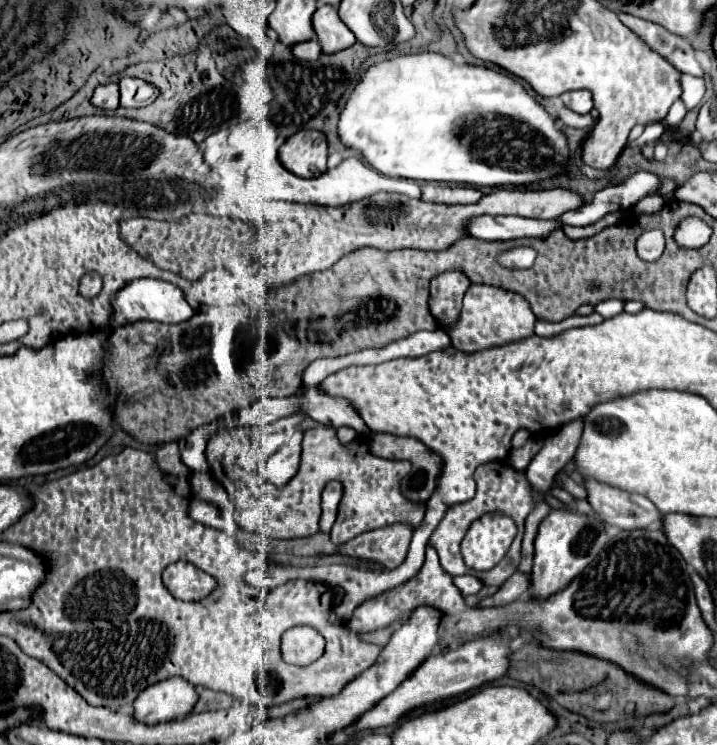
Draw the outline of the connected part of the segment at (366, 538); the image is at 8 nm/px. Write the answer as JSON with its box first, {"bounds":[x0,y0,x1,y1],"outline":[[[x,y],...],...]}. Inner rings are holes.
{"bounds":[341,523,413,569],"outline":[[[407,523],[387,525],[383,529],[375,529],[345,543],[341,547],[341,553],[355,555],[367,561],[371,559],[375,563],[381,563],[385,569],[395,569],[403,563],[407,555],[411,535],[413,535],[413,527]]]}

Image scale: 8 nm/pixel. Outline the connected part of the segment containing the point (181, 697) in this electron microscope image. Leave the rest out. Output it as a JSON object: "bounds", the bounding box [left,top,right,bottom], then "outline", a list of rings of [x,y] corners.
{"bounds":[135,677,197,723],"outline":[[[181,677],[165,679],[139,693],[135,699],[135,715],[143,723],[161,723],[169,719],[181,719],[193,711],[197,703],[197,691]]]}

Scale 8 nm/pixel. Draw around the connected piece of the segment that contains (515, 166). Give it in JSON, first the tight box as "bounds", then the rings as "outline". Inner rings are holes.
{"bounds":[339,53,573,187],"outline":[[[417,53],[417,55],[403,55],[403,57],[395,57],[389,61],[381,61],[377,65],[373,65],[365,77],[361,79],[361,83],[355,87],[355,91],[351,93],[349,101],[345,103],[345,109],[341,111],[339,117],[339,137],[345,145],[355,147],[357,151],[363,153],[363,159],[367,159],[367,163],[381,171],[383,175],[389,177],[405,177],[405,179],[417,179],[417,181],[447,181],[447,183],[465,183],[465,185],[479,185],[479,187],[507,187],[507,185],[531,185],[537,183],[537,179],[529,181],[529,175],[539,173],[541,169],[541,181],[545,179],[553,179],[559,175],[567,175],[573,171],[571,165],[571,157],[573,151],[567,143],[565,133],[559,129],[557,121],[547,113],[547,109],[537,103],[533,99],[533,95],[523,87],[523,83],[507,73],[499,73],[499,71],[491,71],[487,67],[477,67],[477,65],[457,65],[453,63],[449,57],[439,55],[439,53]],[[495,121],[495,131],[489,131],[489,123]]]}

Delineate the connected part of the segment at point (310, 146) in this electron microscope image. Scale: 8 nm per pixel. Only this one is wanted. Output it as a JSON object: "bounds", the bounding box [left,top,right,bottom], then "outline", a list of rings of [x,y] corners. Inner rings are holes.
{"bounds":[279,131,329,177],"outline":[[[297,131],[279,149],[283,167],[299,177],[317,177],[325,173],[327,157],[329,145],[321,131]]]}

